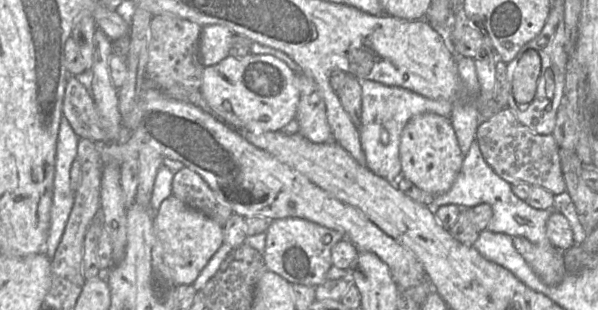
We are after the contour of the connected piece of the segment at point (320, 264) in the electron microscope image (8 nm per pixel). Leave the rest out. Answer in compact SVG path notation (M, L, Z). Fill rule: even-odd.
M297 217L274 219L266 231L263 252L267 270L280 275L291 284L316 287L327 279L327 271L332 266L332 247L344 238L341 232L306 219ZM325 235L332 237L326 244L323 242Z

